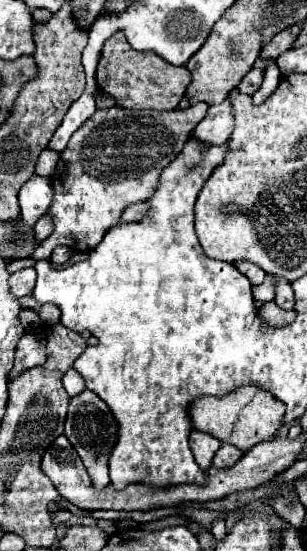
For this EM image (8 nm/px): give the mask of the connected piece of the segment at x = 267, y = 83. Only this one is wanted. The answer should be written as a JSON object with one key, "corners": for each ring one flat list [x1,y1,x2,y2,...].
{"corners":[[267,61,267,67,263,71,263,85,261,89,253,95,253,101,255,103,263,103,263,99,271,93,275,93,275,87,279,85,279,77,281,77,281,71,277,67,275,61]]}

